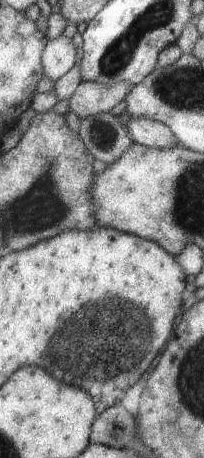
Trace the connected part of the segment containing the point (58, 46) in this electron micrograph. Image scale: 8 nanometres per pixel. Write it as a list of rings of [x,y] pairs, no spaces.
[[[60,35],[50,39],[42,51],[42,68],[46,77],[57,82],[76,65],[75,43]]]

